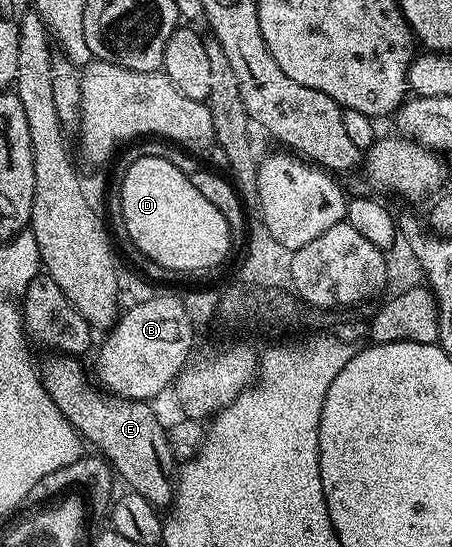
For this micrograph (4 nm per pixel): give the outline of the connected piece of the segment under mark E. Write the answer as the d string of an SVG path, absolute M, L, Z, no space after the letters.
M50 358L54 359L48 360L43 367L41 364L40 378L56 409L64 413L66 420L77 429L89 446L90 443L94 446L91 448L101 452L120 476L121 482L123 479L127 483L125 486L129 490L140 493L140 497L147 499L154 507L169 508L173 504L176 490L176 479L172 474L176 460L169 445L167 428L160 425L149 402L122 399L119 395L111 395L99 389L93 382L90 384L77 358Z

